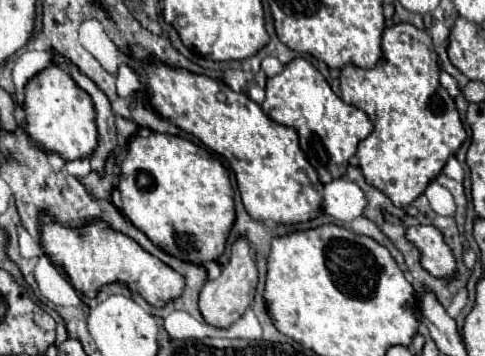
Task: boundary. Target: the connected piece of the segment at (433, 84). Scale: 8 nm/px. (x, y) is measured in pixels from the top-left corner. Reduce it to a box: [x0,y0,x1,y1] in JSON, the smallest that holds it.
[339,23,466,207]

